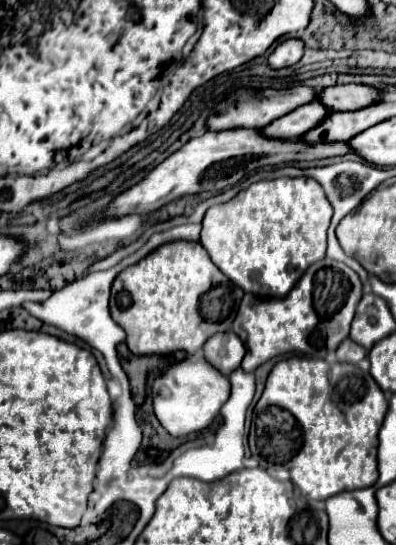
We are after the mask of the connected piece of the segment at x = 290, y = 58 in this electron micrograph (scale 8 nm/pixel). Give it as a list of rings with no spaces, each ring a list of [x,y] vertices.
[[[285,38],[277,44],[273,54],[269,56],[269,66],[271,68],[285,68],[301,60],[303,56],[303,42],[299,38]]]

